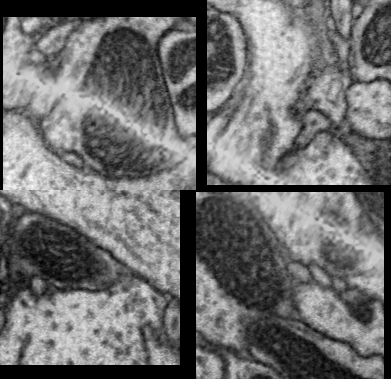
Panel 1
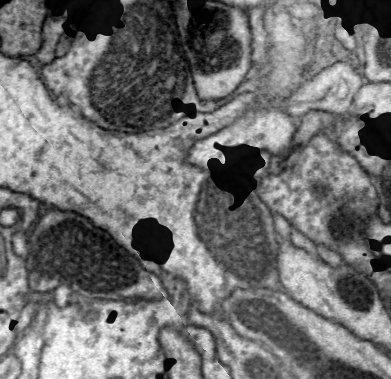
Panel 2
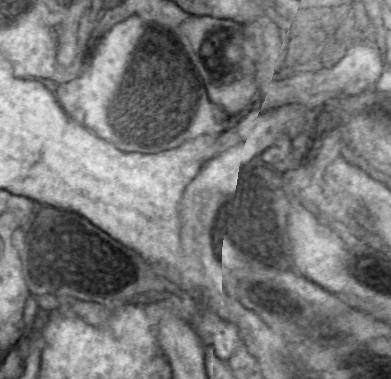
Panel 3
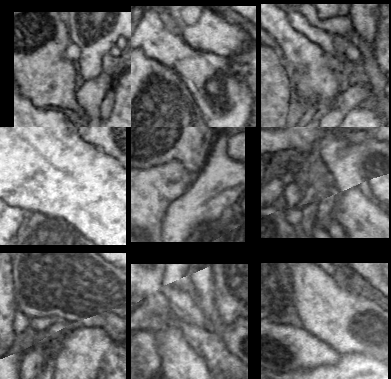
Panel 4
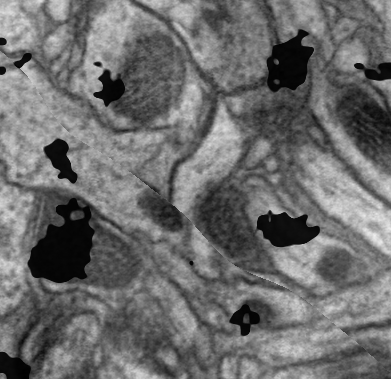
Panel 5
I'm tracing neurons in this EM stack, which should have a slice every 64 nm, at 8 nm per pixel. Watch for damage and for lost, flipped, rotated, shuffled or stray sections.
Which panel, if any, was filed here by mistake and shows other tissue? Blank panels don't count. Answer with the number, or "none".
none

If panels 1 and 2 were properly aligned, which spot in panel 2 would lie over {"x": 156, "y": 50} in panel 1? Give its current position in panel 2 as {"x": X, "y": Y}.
{"x": 179, "y": 18}

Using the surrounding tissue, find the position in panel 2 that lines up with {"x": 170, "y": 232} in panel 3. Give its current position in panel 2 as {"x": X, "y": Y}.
{"x": 151, "y": 211}

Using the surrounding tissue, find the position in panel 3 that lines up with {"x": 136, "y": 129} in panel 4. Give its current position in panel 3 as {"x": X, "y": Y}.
{"x": 146, "y": 115}

